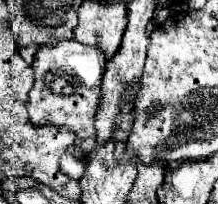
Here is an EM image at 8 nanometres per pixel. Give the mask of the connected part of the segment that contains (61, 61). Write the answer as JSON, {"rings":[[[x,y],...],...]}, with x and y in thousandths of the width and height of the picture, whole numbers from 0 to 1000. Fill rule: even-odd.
{"rings":[[[339,191],[284,201],[248,230],[193,230],[147,309],[147,338],[165,397],[119,505],[138,593],[211,623],[312,623],[349,652],[349,711],[367,711],[385,740],[422,740],[440,721],[431,574],[468,505],[459,417],[486,348],[486,289],[468,289],[468,250],[450,250],[450,230],[349,211]]]}

